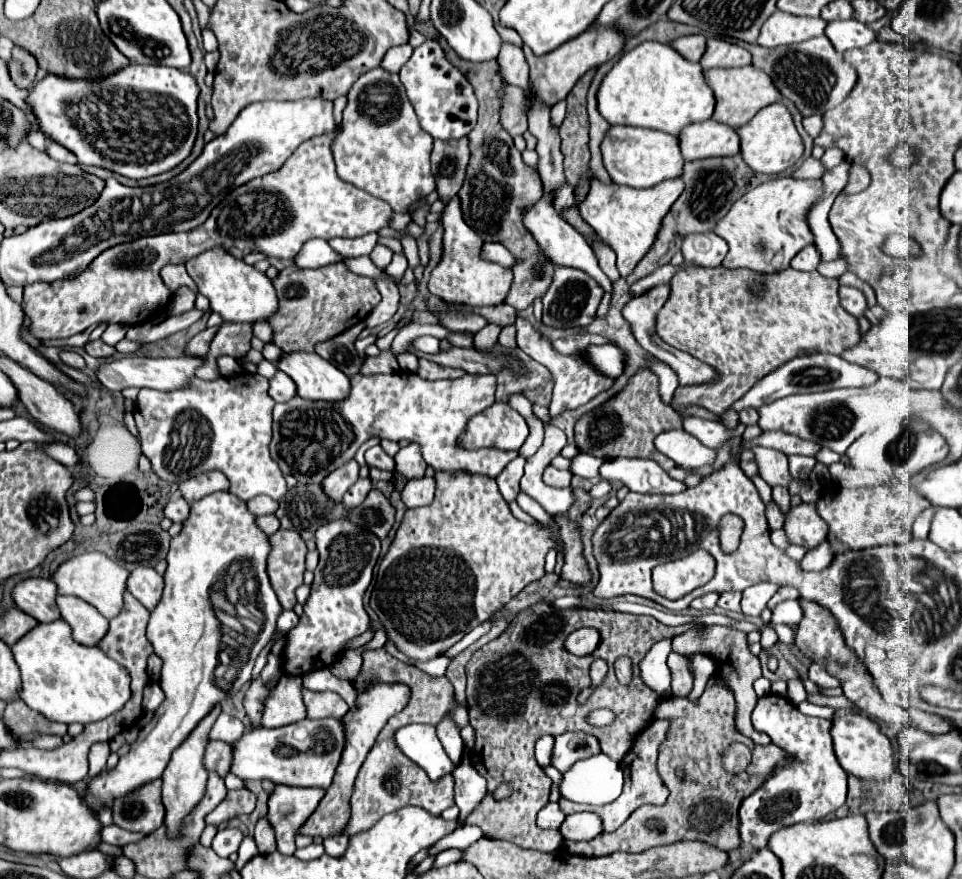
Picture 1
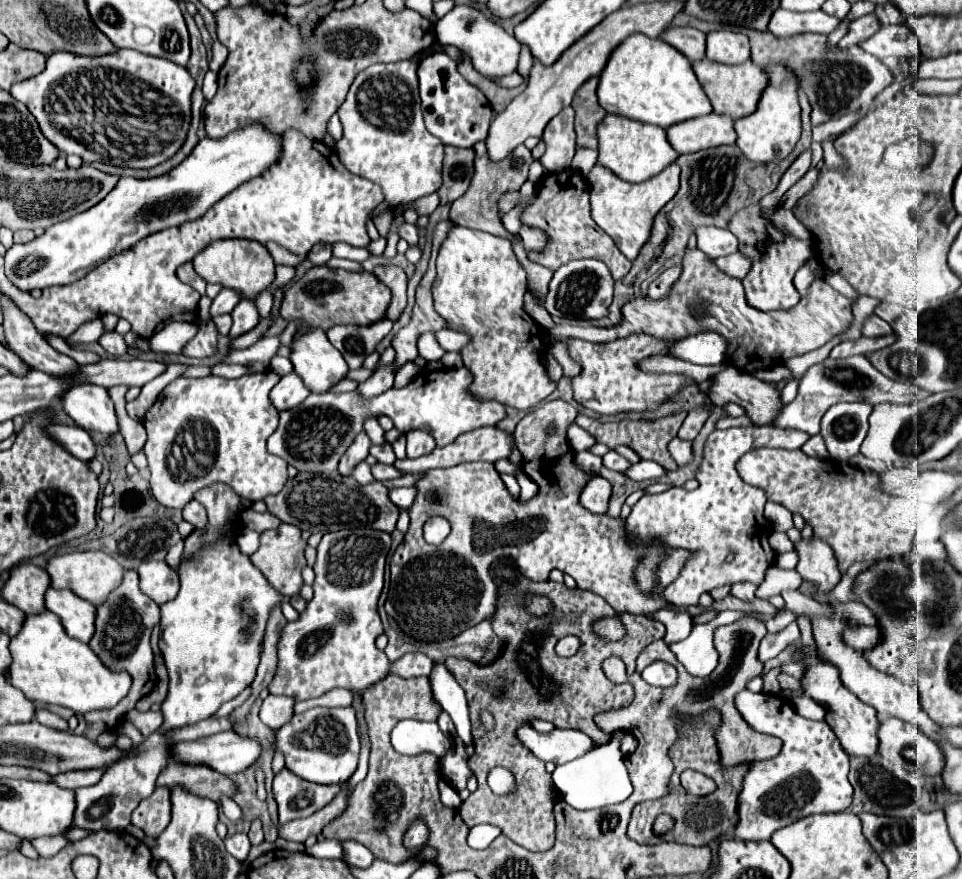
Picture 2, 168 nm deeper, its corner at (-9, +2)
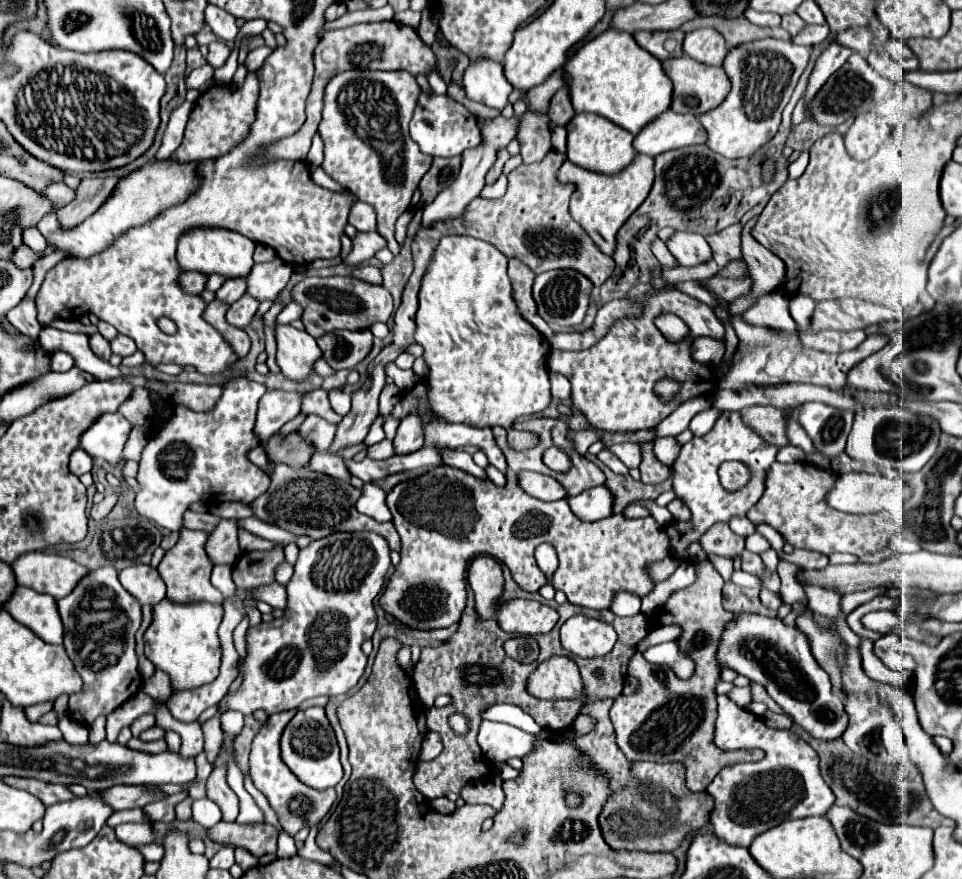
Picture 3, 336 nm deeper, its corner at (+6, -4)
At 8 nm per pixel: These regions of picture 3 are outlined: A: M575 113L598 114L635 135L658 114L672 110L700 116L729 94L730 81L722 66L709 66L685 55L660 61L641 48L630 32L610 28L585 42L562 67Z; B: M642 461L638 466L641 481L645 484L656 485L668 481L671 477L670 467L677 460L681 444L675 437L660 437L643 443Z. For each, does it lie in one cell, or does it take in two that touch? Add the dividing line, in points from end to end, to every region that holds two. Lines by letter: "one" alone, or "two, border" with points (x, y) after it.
A: two, border (661, 61), (661, 69), (672, 86), (669, 99), (670, 108)
B: two, border (653, 440), (652, 453), (654, 457), (669, 467)

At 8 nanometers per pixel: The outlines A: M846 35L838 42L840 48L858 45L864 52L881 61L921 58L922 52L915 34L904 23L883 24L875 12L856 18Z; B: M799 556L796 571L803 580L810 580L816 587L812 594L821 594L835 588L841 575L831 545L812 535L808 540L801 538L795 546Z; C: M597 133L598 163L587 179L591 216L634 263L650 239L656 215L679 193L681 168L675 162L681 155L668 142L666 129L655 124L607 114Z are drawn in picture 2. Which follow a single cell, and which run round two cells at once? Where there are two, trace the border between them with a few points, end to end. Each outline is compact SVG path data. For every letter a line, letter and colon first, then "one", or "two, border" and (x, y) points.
A: two, border (881, 25), (872, 35), (862, 39), (858, 44)
B: one
C: two, border (674, 163), (668, 165), (658, 175), (639, 182), (627, 181), (604, 165), (597, 164)

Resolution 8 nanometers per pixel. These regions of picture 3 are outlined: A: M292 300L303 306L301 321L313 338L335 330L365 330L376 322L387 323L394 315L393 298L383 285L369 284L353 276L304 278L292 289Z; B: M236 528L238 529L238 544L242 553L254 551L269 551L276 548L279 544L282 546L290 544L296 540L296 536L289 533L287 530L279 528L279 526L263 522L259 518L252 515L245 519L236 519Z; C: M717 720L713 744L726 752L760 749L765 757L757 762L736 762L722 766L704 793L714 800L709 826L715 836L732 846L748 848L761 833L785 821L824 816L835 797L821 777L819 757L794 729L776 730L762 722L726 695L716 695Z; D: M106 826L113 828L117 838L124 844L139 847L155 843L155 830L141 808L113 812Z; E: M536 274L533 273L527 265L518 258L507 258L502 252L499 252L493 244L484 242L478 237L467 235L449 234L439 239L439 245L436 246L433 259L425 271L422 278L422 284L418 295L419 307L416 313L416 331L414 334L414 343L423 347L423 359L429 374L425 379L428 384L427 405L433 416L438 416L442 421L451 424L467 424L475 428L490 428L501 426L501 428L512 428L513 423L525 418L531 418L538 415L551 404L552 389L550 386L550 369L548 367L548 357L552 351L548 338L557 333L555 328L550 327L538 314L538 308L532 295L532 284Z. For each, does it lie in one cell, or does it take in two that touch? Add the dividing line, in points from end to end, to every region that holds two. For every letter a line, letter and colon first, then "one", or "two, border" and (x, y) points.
A: one
B: two, border (238, 529), (244, 528), (250, 533), (275, 541), (278, 544)
C: one
D: two, border (150, 823), (123, 822), (119, 823), (114, 829)
E: two, border (508, 258), (507, 274), (514, 302), (519, 308), (520, 313), (547, 338)

